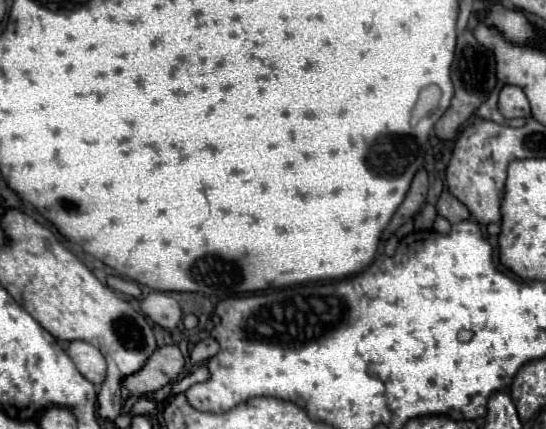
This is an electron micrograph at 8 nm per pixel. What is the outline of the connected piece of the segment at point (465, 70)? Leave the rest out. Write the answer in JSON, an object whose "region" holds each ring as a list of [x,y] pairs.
{"region":[[[464,31],[458,37],[456,43],[456,55],[454,55],[454,63],[452,63],[452,83],[454,83],[454,97],[452,103],[448,107],[448,111],[436,121],[434,131],[438,139],[452,139],[458,133],[458,127],[472,117],[472,113],[486,101],[486,97],[490,95],[490,91],[494,89],[496,77],[494,77],[494,55],[482,47],[474,35],[470,31]]]}

